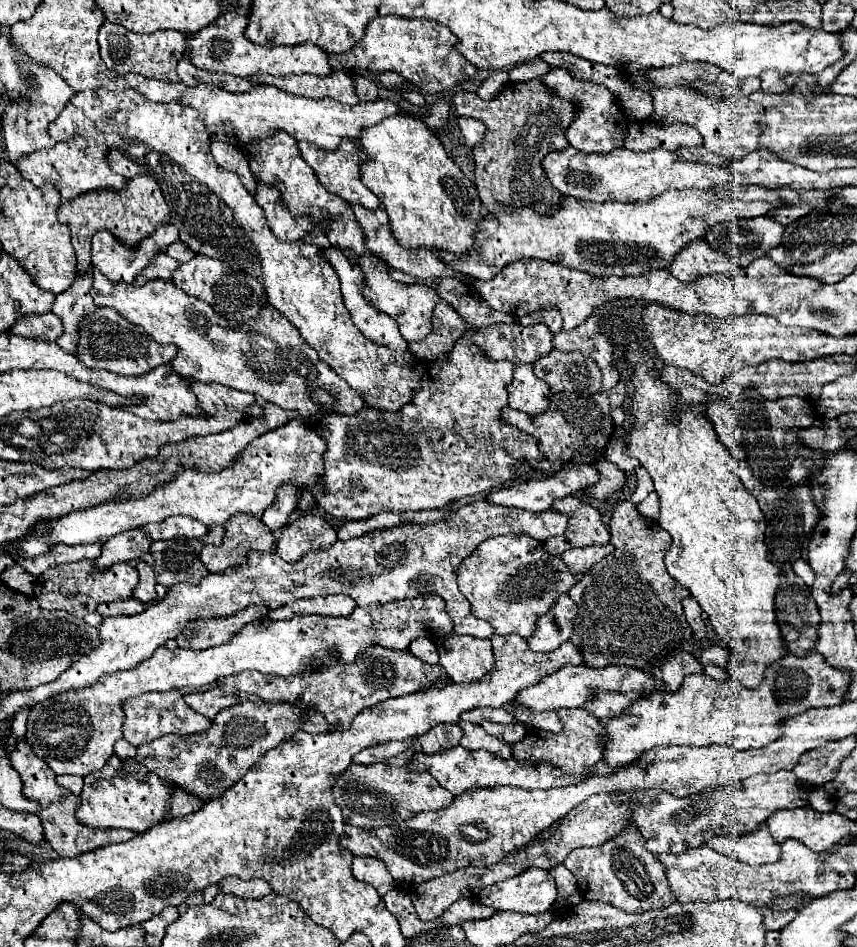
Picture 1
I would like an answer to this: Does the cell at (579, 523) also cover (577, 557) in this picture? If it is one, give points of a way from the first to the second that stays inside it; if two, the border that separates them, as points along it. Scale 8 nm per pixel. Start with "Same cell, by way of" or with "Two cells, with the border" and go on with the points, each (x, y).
Two cells, with the border (561, 555), (564, 552), (566, 552), (566, 550), (571, 550), (572, 548), (593, 545), (606, 545), (610, 543)

